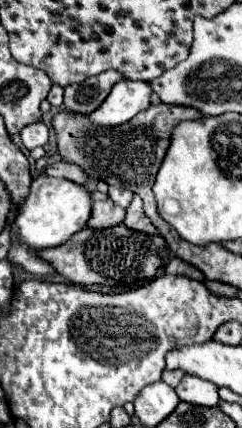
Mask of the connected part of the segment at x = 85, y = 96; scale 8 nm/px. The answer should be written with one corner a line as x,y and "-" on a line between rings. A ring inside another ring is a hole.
107,69
95,77
89,77
83,83
65,87
65,109
75,113
93,113
103,99
109,95
111,87
121,81
123,75
115,69

